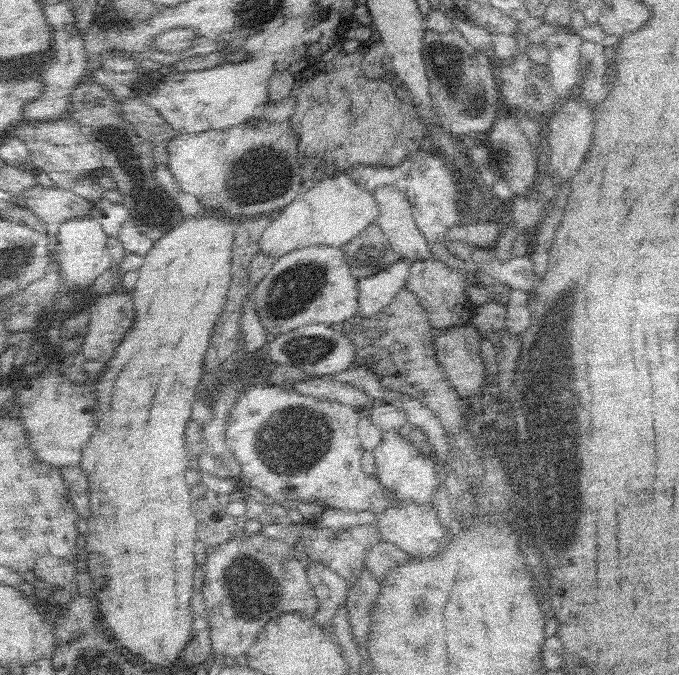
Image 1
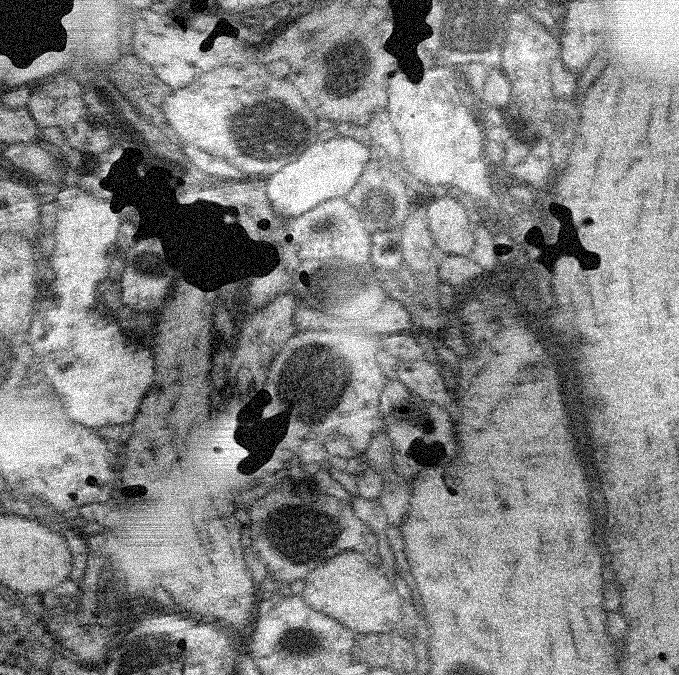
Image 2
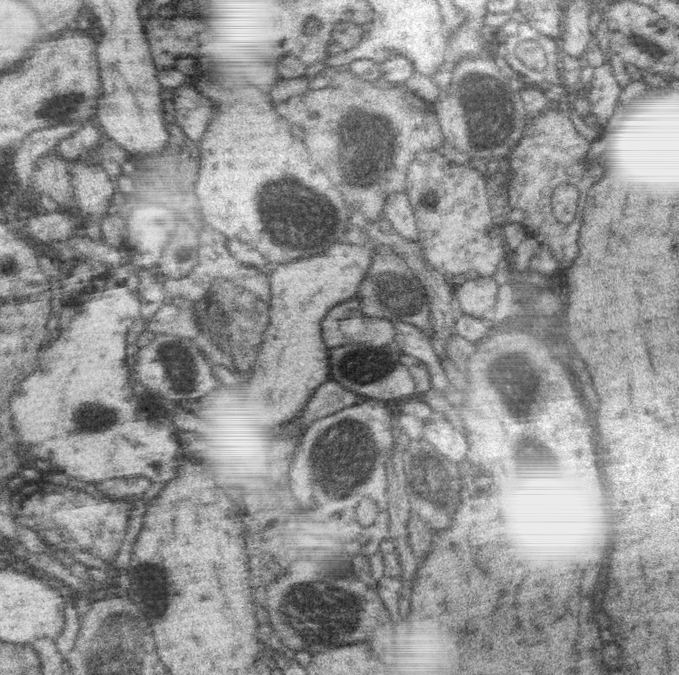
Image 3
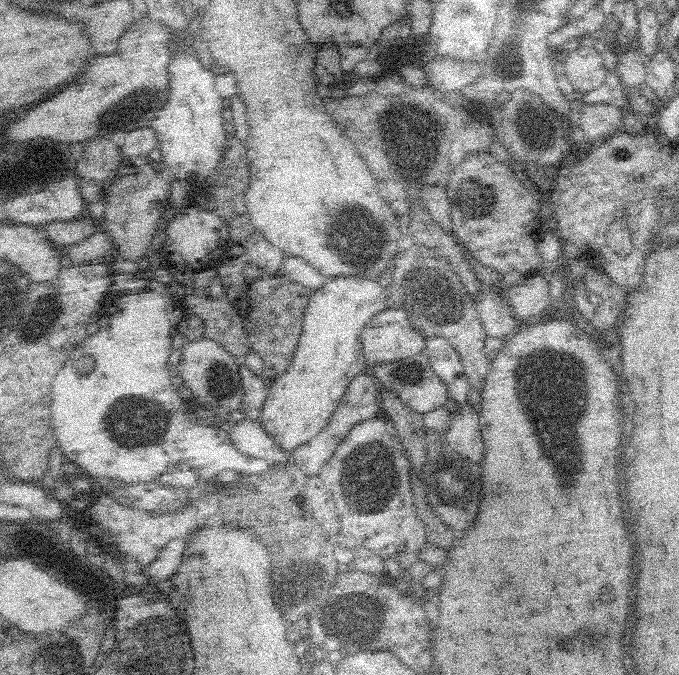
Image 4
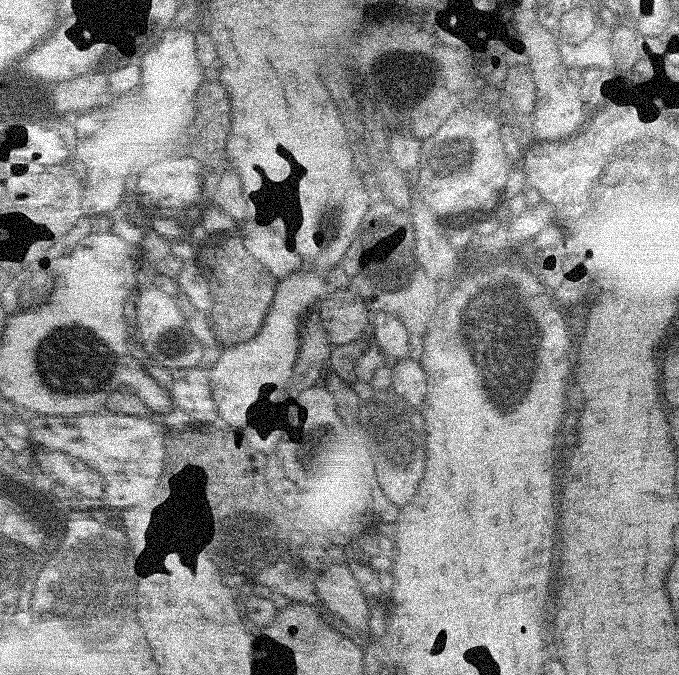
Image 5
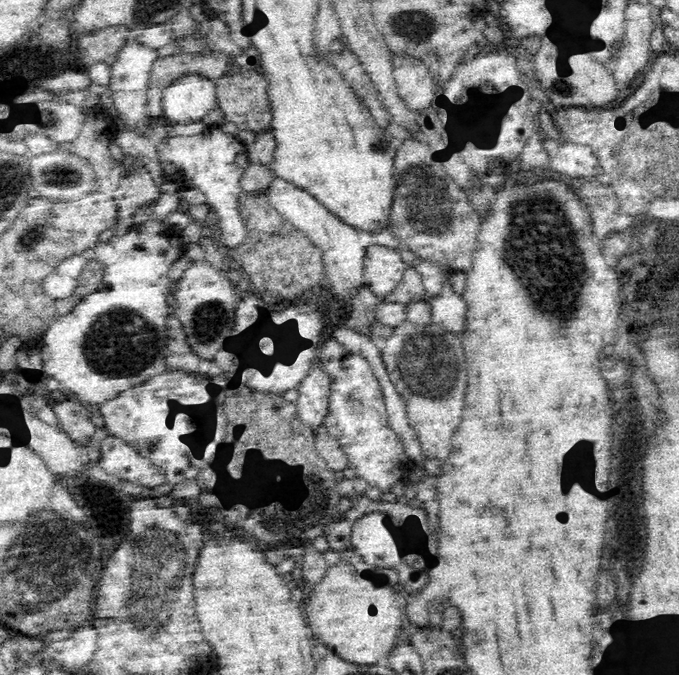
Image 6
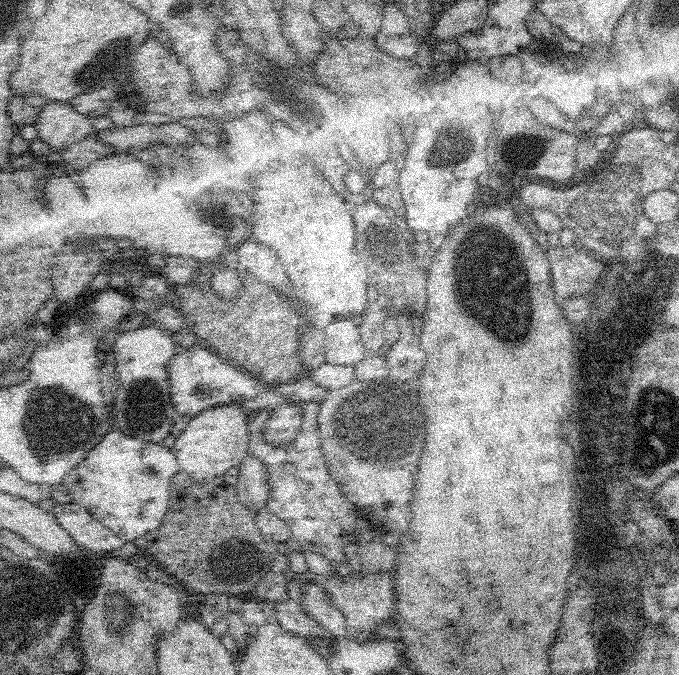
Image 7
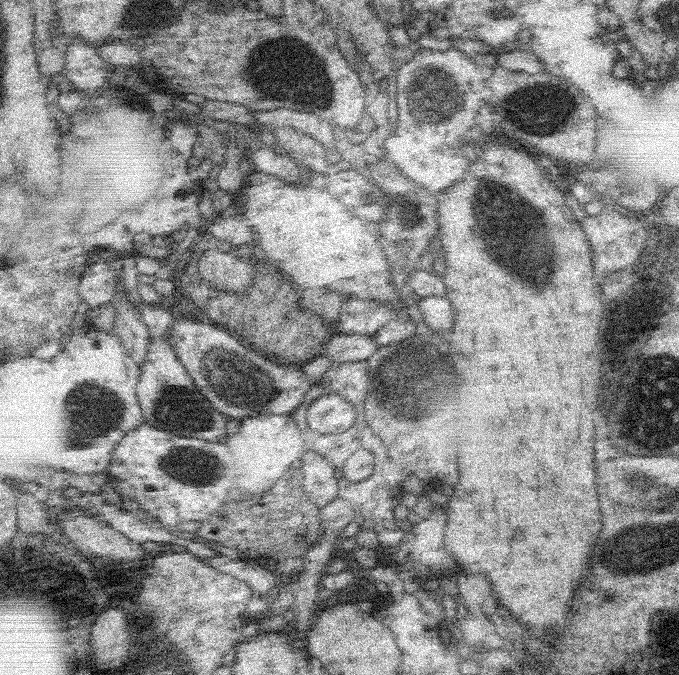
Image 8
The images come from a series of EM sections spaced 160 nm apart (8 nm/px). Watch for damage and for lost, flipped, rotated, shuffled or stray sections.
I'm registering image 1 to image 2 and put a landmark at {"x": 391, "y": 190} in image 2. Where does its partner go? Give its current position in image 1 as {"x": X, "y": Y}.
{"x": 382, "y": 246}

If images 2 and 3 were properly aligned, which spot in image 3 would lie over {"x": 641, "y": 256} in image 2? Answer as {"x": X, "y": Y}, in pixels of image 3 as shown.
{"x": 653, "y": 345}

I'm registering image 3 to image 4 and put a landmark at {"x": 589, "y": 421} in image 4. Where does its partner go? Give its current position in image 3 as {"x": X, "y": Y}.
{"x": 558, "y": 406}

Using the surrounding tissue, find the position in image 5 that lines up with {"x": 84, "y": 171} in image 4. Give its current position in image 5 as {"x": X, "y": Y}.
{"x": 58, "y": 118}

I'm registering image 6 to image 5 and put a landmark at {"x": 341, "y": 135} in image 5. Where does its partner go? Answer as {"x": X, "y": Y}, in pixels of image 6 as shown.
{"x": 360, "y": 100}

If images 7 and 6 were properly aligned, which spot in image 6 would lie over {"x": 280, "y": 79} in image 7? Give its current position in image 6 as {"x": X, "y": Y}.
{"x": 342, "y": 10}

